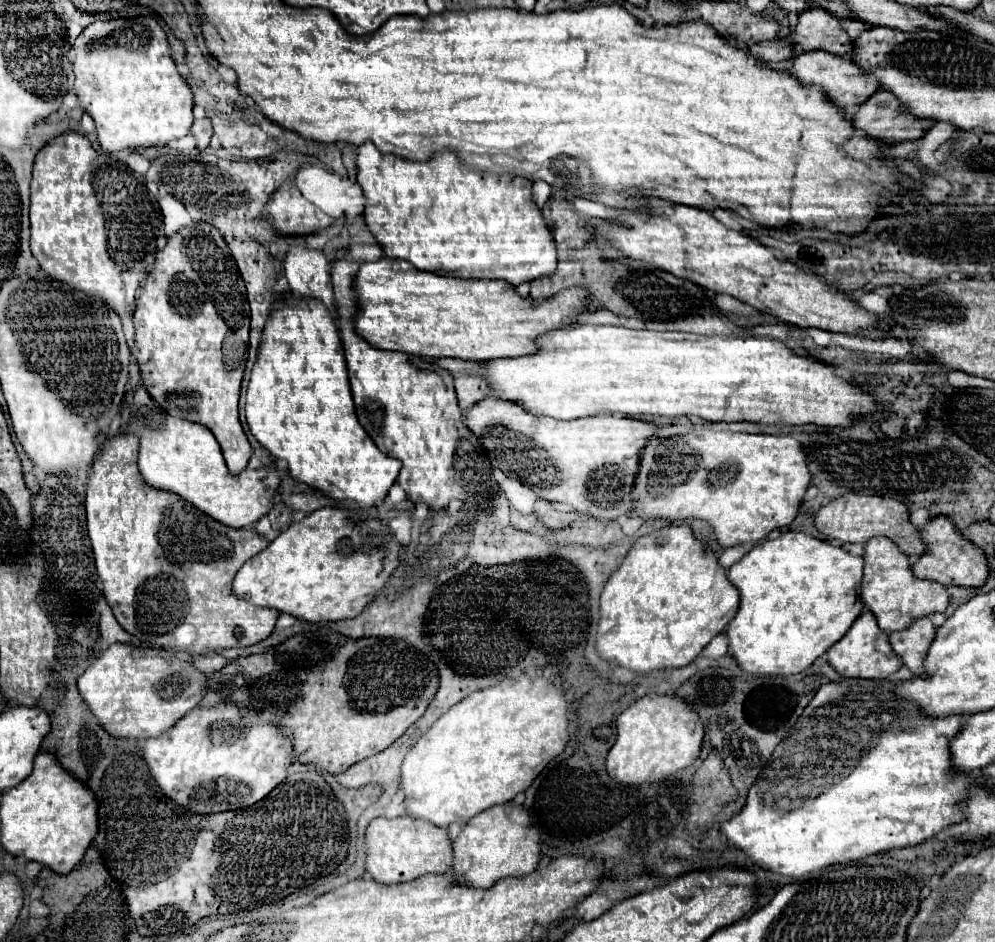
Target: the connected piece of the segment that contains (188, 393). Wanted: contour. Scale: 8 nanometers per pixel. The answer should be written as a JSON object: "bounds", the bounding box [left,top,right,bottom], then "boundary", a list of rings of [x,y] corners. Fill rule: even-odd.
{"bounds":[134,222,252,476],"boundary":[[[204,222],[186,226],[168,238],[166,248],[156,254],[156,266],[148,274],[146,284],[136,298],[134,326],[136,346],[140,350],[138,364],[150,396],[170,416],[186,418],[190,422],[200,422],[202,426],[206,426],[218,440],[228,470],[234,476],[240,474],[252,456],[250,442],[238,420],[238,396],[248,352],[250,306],[240,272],[230,256],[222,234],[214,226]]]}

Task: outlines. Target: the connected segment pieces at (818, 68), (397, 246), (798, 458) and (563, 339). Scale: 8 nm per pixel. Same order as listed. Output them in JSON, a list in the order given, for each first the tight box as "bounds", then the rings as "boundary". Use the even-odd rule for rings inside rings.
[{"bounds":[784,52,878,108],"boundary":[[[810,52],[810,54],[796,54],[790,62],[788,68],[784,68],[786,74],[794,76],[798,82],[802,82],[804,86],[820,86],[822,92],[838,106],[838,108],[848,108],[848,106],[858,106],[862,102],[866,102],[876,90],[878,90],[878,82],[876,78],[872,78],[870,74],[862,74],[862,70],[858,66],[854,66],[854,62],[844,60],[842,56],[834,56],[834,54],[826,54],[826,52]]]},{"bounds":[358,142,556,286],"boundary":[[[372,142],[358,148],[358,184],[364,190],[364,220],[388,258],[406,260],[432,274],[456,274],[460,278],[500,278],[512,286],[534,282],[556,270],[556,248],[542,212],[532,200],[532,182],[512,174],[476,174],[444,150],[428,162],[408,162],[392,154],[380,154]]]},{"bounds":[630,430,810,548],"boundary":[[[704,430],[698,436],[682,434],[674,438],[650,438],[642,448],[638,474],[634,478],[634,508],[630,516],[660,518],[670,524],[686,520],[706,520],[716,534],[720,548],[732,548],[738,544],[756,544],[766,538],[774,528],[788,526],[802,502],[802,496],[810,484],[810,472],[806,456],[800,444],[790,436],[746,434],[746,432],[714,432]]]},{"bounds":[478,324,874,426],"boundary":[[[582,324],[582,326],[570,326],[562,330],[548,332],[540,338],[536,338],[538,350],[528,356],[516,356],[516,358],[496,358],[482,362],[478,366],[478,376],[488,382],[490,390],[494,396],[504,398],[508,402],[520,404],[526,412],[536,414],[536,416],[552,416],[556,420],[574,420],[580,416],[596,416],[602,412],[612,412],[628,418],[654,418],[654,416],[700,416],[710,422],[762,422],[762,424],[820,424],[820,426],[850,426],[850,422],[856,416],[864,416],[868,412],[874,412],[874,400],[852,386],[848,380],[836,376],[830,368],[820,364],[812,356],[798,356],[792,352],[788,346],[780,342],[770,342],[762,338],[738,338],[738,336],[702,336],[702,334],[692,334],[692,332],[650,332],[650,330],[630,330],[624,326],[592,326],[592,324]]]}]

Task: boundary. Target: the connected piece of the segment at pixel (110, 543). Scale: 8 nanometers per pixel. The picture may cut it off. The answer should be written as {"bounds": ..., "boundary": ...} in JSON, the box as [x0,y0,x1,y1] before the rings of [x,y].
{"bounds":[86,434,278,656],"boundary":[[[118,434],[106,440],[100,458],[92,466],[86,490],[86,522],[94,562],[98,578],[104,584],[104,598],[108,600],[118,624],[142,646],[156,646],[160,650],[186,656],[220,652],[226,648],[246,648],[268,638],[276,624],[278,610],[258,608],[230,592],[232,578],[238,568],[268,542],[254,530],[236,530],[214,522],[176,494],[152,490],[142,480],[136,458],[136,436]]]}

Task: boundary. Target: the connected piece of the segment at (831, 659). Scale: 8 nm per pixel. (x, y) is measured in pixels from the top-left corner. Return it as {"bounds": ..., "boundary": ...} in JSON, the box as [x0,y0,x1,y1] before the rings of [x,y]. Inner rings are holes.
{"bounds":[828,610,902,680],"boundary":[[[862,610],[862,614],[854,620],[850,630],[844,634],[842,640],[838,640],[828,652],[828,664],[844,678],[870,678],[870,680],[884,680],[890,674],[894,674],[902,662],[894,654],[894,650],[888,644],[888,634],[882,632],[876,624],[876,618],[870,610]]]}

